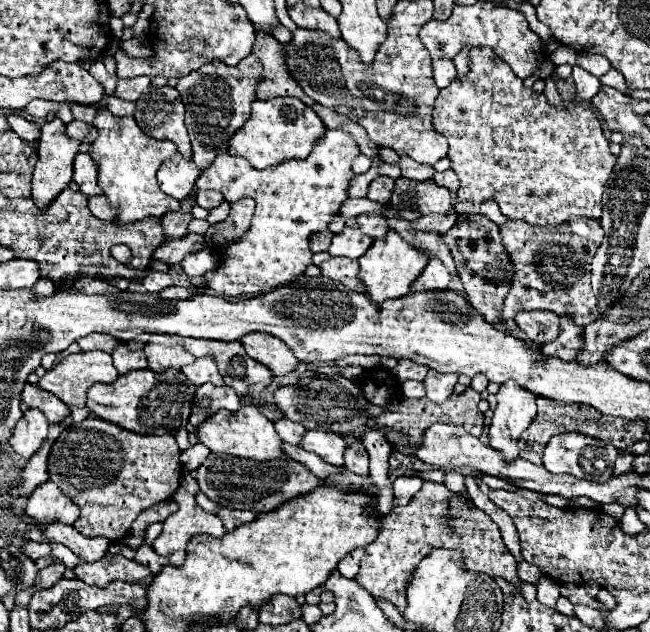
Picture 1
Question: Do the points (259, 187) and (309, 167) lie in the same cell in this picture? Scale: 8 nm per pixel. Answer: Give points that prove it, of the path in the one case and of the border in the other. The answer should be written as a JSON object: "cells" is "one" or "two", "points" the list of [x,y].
{"cells":"one","points":[[265,189]]}

